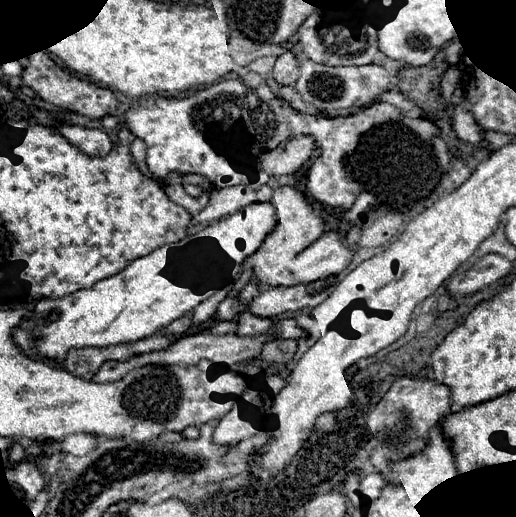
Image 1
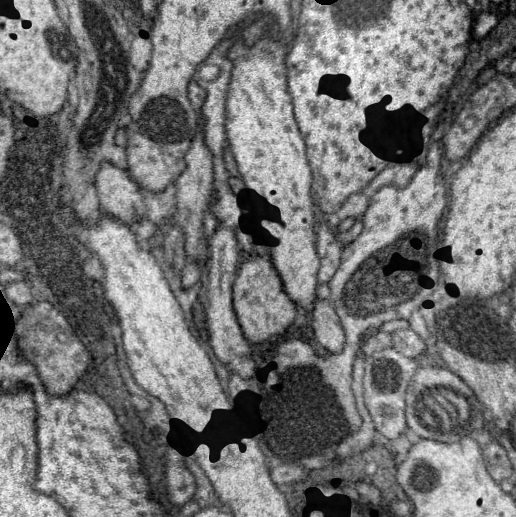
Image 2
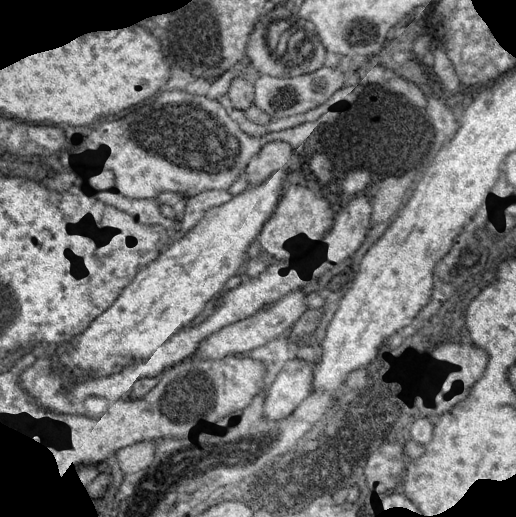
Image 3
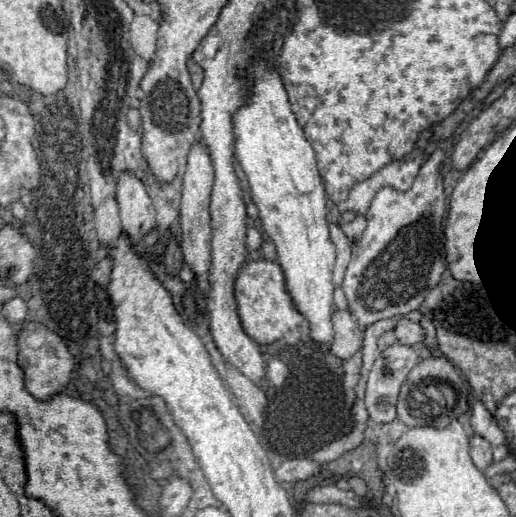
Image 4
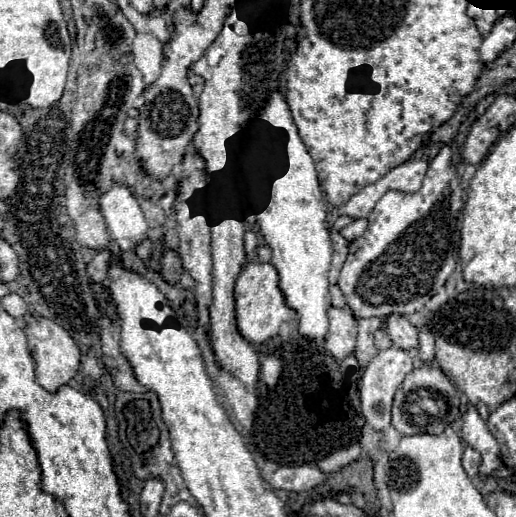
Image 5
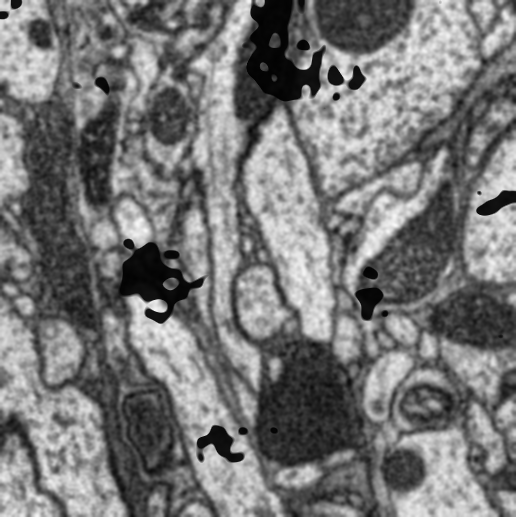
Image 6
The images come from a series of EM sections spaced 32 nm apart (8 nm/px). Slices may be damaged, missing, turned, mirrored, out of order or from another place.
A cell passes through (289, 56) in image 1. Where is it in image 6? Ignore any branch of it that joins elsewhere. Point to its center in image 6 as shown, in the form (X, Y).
(400, 326)

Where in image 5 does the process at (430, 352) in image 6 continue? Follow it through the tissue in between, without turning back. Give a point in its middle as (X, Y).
(426, 338)

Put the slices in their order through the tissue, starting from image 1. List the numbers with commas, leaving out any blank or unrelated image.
1, 2, 3, 4, 5, 6

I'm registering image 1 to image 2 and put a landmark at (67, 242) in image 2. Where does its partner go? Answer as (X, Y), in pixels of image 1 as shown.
(306, 449)

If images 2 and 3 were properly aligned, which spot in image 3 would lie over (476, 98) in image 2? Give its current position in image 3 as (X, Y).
(6, 148)

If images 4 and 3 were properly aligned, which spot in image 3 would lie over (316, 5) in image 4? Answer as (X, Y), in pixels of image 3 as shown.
(8, 332)

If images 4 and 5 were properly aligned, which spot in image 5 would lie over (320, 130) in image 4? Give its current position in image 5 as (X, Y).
(323, 142)

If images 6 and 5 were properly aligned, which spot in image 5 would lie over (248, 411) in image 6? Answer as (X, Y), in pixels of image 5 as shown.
(243, 414)

